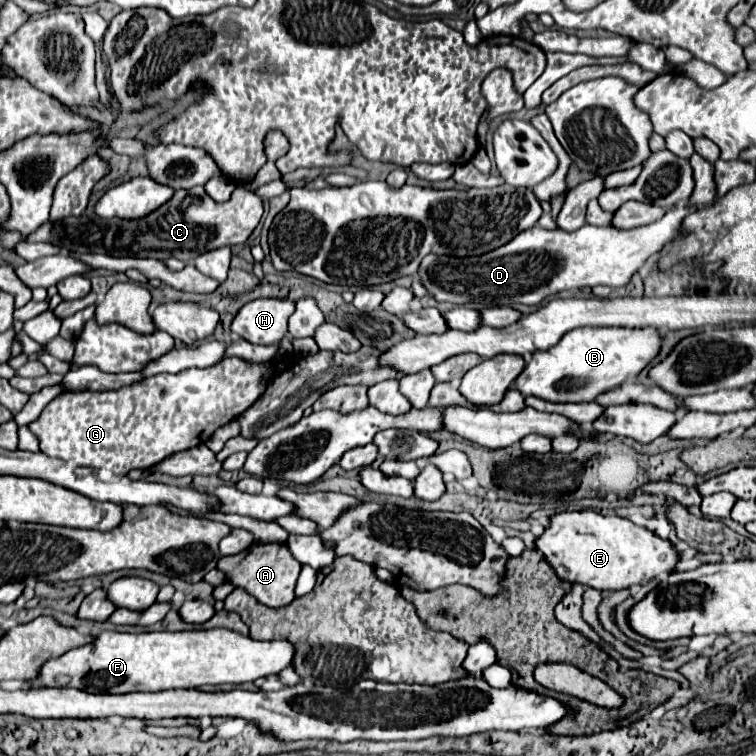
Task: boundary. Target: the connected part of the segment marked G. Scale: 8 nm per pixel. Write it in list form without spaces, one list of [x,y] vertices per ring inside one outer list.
[[[295,354],[281,358],[279,362],[261,364],[247,362],[243,358],[225,358],[211,368],[189,368],[177,374],[157,374],[145,378],[141,384],[125,386],[113,392],[65,392],[49,402],[41,416],[29,424],[29,428],[39,436],[41,452],[47,456],[55,456],[77,466],[107,468],[113,474],[127,474],[133,468],[147,470],[171,454],[207,442],[217,428],[239,418],[241,412],[247,410],[265,392],[269,380],[275,374],[289,370],[289,366],[293,366],[297,360],[299,358]]]

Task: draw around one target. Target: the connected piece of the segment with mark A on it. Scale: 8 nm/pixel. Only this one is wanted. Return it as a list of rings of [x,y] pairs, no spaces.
[[[253,542],[249,548],[241,550],[239,554],[233,556],[223,556],[217,562],[217,568],[227,576],[227,580],[237,586],[247,590],[251,596],[255,596],[261,604],[271,606],[271,608],[281,608],[295,598],[295,584],[301,572],[301,564],[289,554],[285,544],[279,542]]]

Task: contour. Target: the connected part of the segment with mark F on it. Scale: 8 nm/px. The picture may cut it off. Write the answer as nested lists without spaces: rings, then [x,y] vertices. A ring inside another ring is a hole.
[[[227,628],[213,630],[193,630],[193,632],[143,632],[143,634],[123,634],[123,632],[99,632],[95,640],[65,652],[61,658],[53,658],[41,666],[35,680],[29,684],[35,688],[77,688],[91,694],[125,694],[125,692],[159,692],[171,688],[199,688],[205,684],[243,684],[253,682],[261,676],[279,674],[283,668],[291,666],[293,646],[287,640],[253,640],[241,636]]]

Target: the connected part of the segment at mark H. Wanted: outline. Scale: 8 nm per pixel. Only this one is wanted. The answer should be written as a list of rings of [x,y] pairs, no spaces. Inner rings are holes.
[[[253,300],[239,310],[231,330],[251,344],[279,344],[287,336],[287,320],[293,310],[295,302],[291,300]]]

